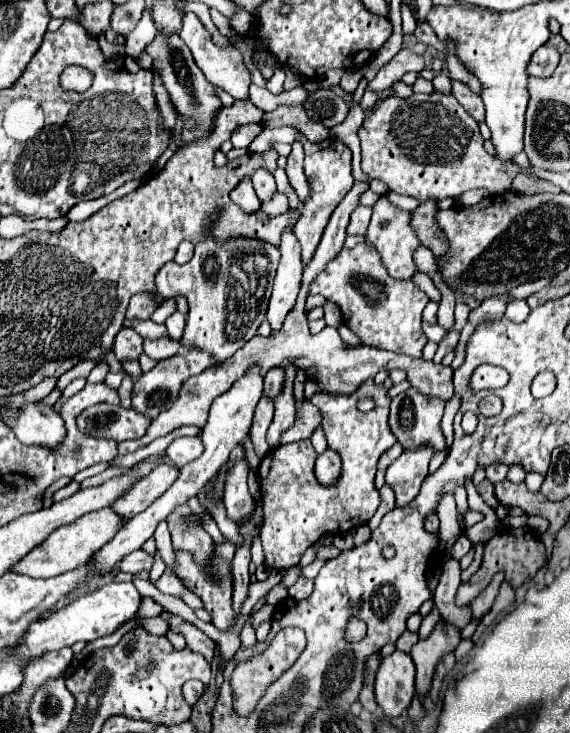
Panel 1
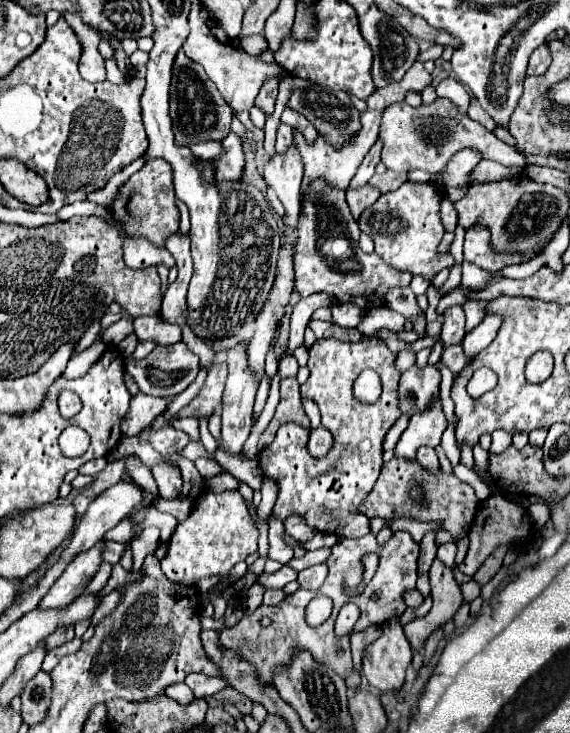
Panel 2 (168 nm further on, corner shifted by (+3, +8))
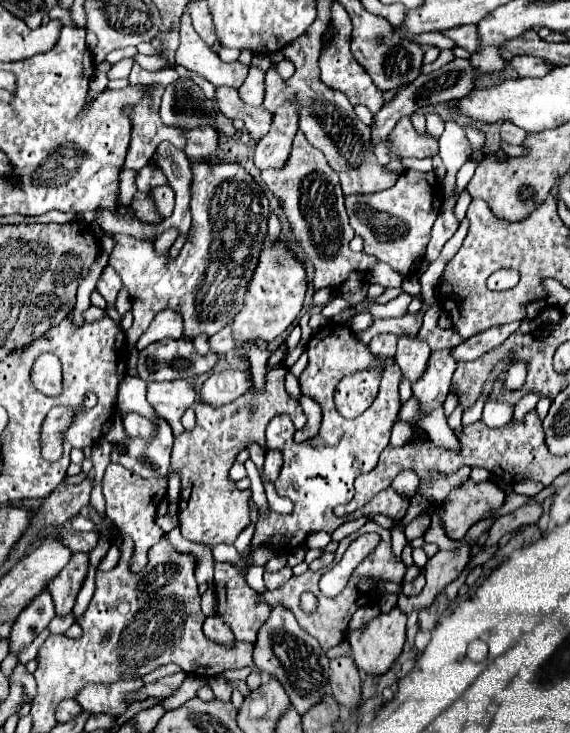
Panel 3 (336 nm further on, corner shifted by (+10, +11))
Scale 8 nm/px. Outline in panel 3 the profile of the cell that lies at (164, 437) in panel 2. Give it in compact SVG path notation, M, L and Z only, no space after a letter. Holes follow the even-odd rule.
M125 414L125 432L131 436L131 438L141 438L141 440L153 440L153 436L157 436L157 426L139 416L139 414Z

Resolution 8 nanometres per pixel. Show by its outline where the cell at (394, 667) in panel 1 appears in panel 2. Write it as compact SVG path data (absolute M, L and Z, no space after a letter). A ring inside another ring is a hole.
M400 617L382 625L382 635L362 655L362 675L378 691L396 691L404 685L406 667L412 661L412 647L404 635Z

